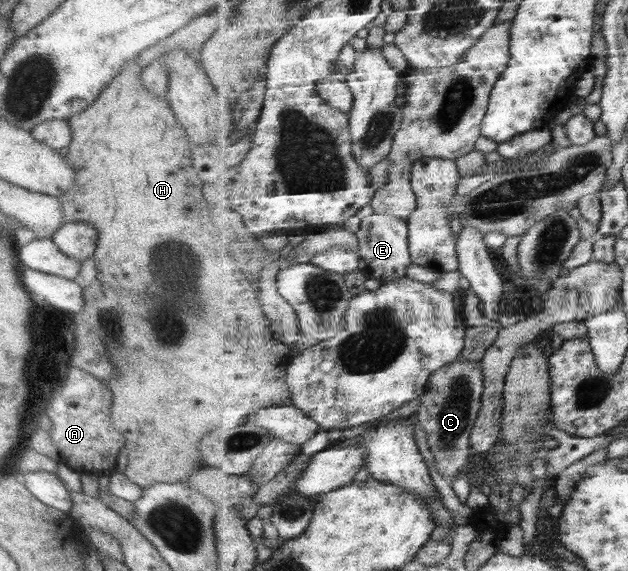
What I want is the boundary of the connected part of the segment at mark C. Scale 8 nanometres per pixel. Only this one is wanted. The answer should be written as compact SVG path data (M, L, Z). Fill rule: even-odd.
M460 357L449 366L434 372L430 376L425 393L420 397L421 405L416 411L415 419L418 419L424 428L429 452L435 460L436 472L440 473L441 477L450 484L453 482L448 479L455 475L460 477L460 469L468 463L468 457L470 457L470 436L474 426L477 424L477 419L481 412L480 407L483 406L484 376L481 361L470 361Z

